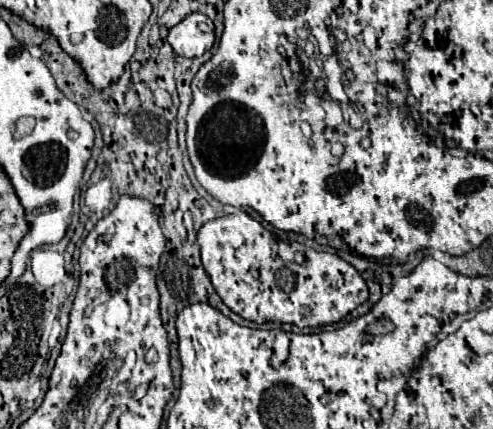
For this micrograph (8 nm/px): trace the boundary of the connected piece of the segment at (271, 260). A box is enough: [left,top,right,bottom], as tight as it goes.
[198,212,368,328]

